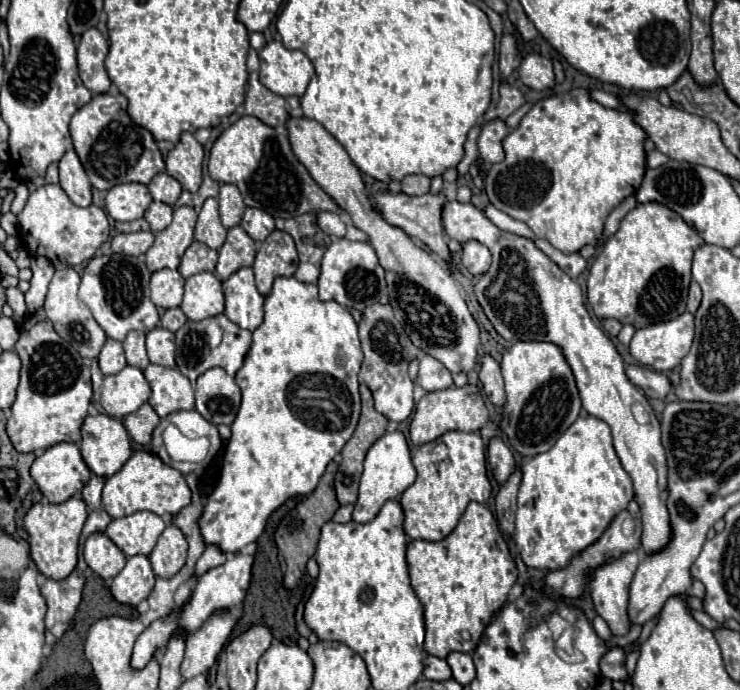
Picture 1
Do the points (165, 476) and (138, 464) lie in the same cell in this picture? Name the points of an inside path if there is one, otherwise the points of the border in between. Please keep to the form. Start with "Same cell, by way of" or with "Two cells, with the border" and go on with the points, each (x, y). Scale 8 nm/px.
Same cell, by way of (155, 471), (144, 474)

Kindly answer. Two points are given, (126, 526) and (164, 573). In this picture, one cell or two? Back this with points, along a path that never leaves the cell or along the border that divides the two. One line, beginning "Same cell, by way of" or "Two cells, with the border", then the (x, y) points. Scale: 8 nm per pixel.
Two cells, with the border (148, 556), (157, 544), (161, 533), (167, 528), (168, 522)

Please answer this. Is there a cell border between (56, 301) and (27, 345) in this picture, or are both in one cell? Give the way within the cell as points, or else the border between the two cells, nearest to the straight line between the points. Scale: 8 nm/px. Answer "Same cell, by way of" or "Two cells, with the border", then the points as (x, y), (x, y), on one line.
Two cells, with the border (43, 309), (46, 316), (53, 322), (53, 327), (62, 337), (62, 340), (67, 341), (69, 345), (77, 349), (81, 357), (91, 361)

